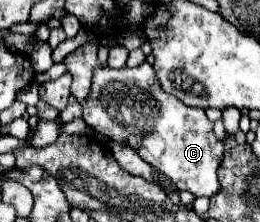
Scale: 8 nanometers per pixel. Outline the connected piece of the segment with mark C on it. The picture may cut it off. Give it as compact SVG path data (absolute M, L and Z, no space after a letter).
M148 62L138 68L120 68L112 70L108 66L96 66L92 88L88 98L80 102L84 112L84 122L98 134L114 142L136 142L132 146L140 158L166 174L178 190L190 190L194 196L212 198L220 190L218 168L224 154L224 144L214 136L212 122L206 118L204 110L188 108L174 96L168 96L154 76L154 94L152 94L152 76L154 70Z

